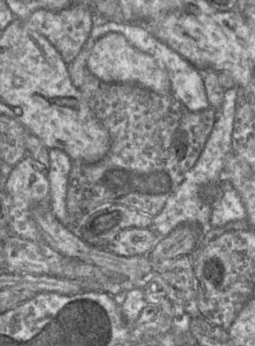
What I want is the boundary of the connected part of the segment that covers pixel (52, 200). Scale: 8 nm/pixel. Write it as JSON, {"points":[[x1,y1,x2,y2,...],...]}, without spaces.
{"points":[[50,148,49,158,50,166,47,173,50,186,49,204,60,223,71,231,66,197,73,161,65,151,59,148]]}

